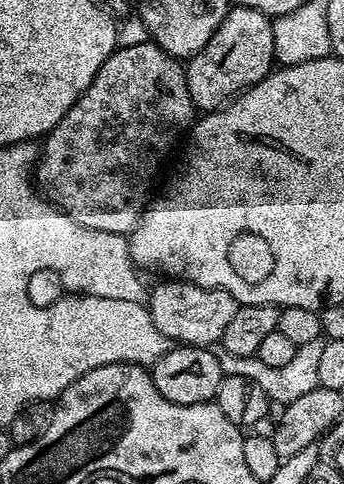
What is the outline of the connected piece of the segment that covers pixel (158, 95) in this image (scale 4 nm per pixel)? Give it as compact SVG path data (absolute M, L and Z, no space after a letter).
M152 41L144 42L129 43L126 47L125 44L118 46L117 50L111 53L111 57L107 57L107 61L103 61L99 73L95 73L91 85L87 85L87 89L79 97L79 101L75 101L75 105L71 105L71 109L67 109L63 121L59 121L59 125L55 125L55 129L44 136L43 146L39 151L39 162L35 167L36 182L50 203L60 207L65 214L70 215L79 225L90 227L96 231L106 231L112 235L128 236L134 225L141 220L141 214L145 211L151 199L149 190L152 189L153 182L156 181L157 174L160 173L161 166L165 163L165 158L172 153L173 146L180 139L182 142L183 136L192 128L195 122L195 108L191 101L191 93L187 90L187 77L185 76L182 60L173 55L168 55L157 43Z

